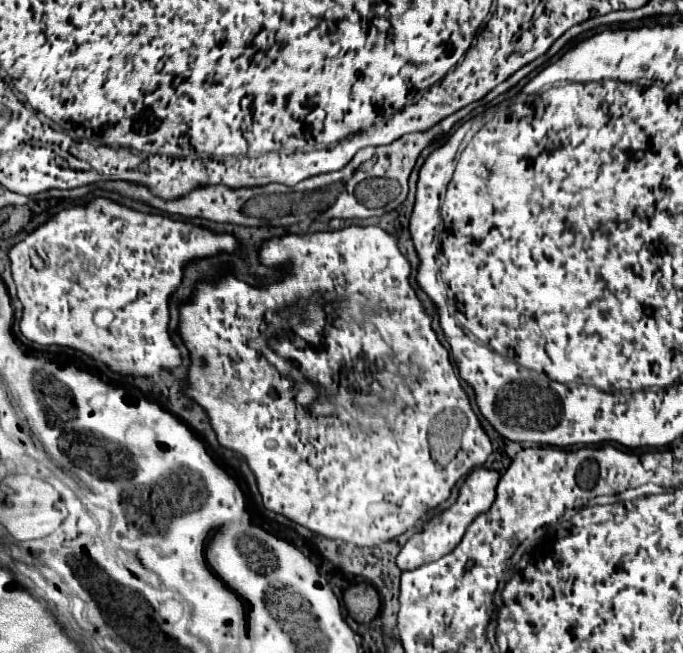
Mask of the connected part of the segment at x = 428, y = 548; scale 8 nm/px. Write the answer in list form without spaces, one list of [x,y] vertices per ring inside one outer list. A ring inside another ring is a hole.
[[[479,468],[479,470],[471,472],[471,474],[467,476],[467,480],[463,482],[461,490],[459,490],[457,502],[455,502],[451,508],[447,508],[445,512],[441,512],[441,514],[437,514],[435,518],[431,518],[431,520],[425,524],[423,532],[419,532],[419,534],[415,534],[413,538],[407,540],[407,544],[405,544],[405,546],[401,548],[401,552],[397,554],[397,566],[399,566],[401,570],[415,570],[415,568],[419,568],[419,566],[425,566],[425,564],[435,562],[435,560],[443,558],[445,554],[449,554],[449,552],[461,542],[461,538],[463,538],[467,526],[469,526],[479,514],[483,514],[483,512],[487,512],[487,510],[491,508],[491,504],[493,504],[493,500],[495,500],[495,486],[497,486],[497,482],[499,482],[499,472],[495,472],[495,470]]]

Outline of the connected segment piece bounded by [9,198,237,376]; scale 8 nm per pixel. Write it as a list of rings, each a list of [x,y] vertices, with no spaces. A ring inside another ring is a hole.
[[[95,198],[87,206],[63,210],[9,250],[17,296],[23,304],[21,332],[27,340],[41,346],[59,344],[81,350],[123,376],[151,376],[165,368],[179,366],[181,354],[171,342],[167,320],[169,294],[175,292],[181,282],[181,268],[191,258],[211,256],[221,250],[233,252],[235,246],[237,240],[233,236],[213,234],[195,224],[175,222],[159,214],[141,214],[107,198]],[[31,250],[45,262],[45,268],[31,264]]]

